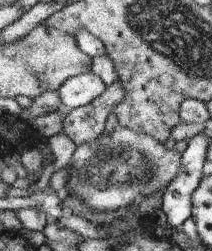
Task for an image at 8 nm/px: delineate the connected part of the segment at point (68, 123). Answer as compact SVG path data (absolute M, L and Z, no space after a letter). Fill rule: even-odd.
M114 81L106 86L104 93L86 105L66 111L60 132L64 133L74 145L87 143L97 137L104 127L106 116L112 109L122 103L124 99L124 85Z

